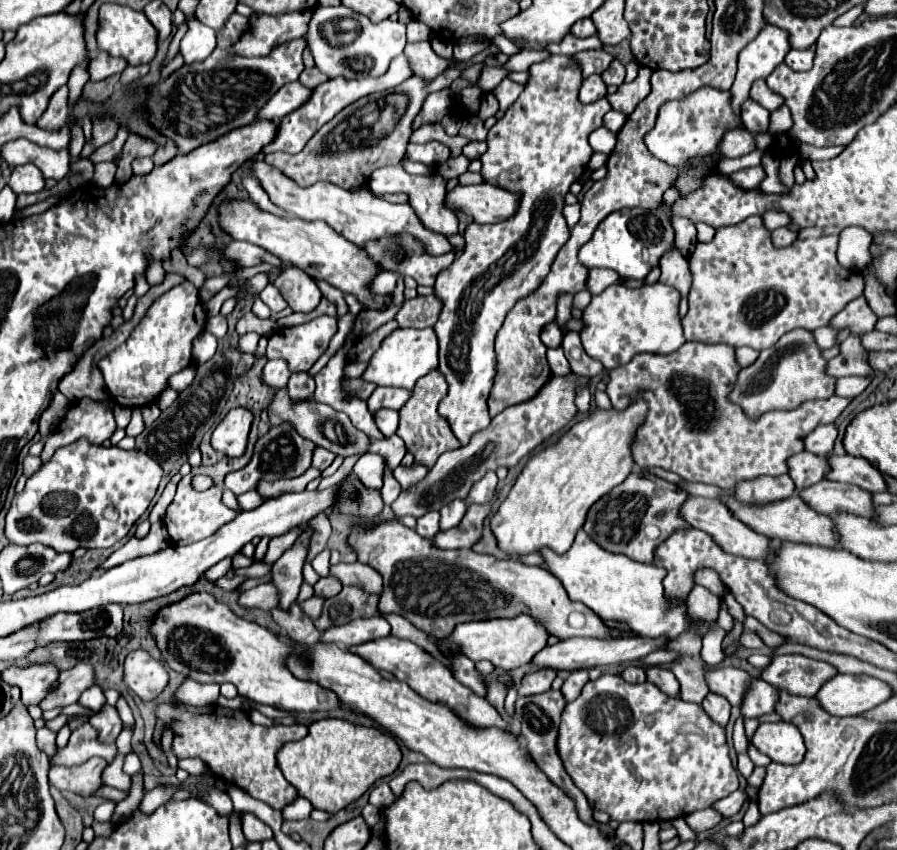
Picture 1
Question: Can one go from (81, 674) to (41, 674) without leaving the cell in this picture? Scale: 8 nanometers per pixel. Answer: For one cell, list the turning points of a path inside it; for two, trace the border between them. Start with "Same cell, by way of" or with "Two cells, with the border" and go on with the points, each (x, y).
Two cells, with the border (39, 705), (47, 694), (51, 694), (59, 686), (62, 671)

